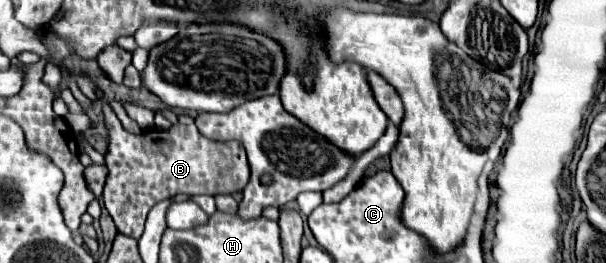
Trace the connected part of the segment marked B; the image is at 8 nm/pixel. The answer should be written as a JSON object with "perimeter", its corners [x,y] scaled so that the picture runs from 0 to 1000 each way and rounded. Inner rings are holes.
{"perimeter":[[[180,403],[170,411],[173,426],[173,479],[177,479],[177,586],[173,586],[173,624],[180,639],[180,669],[170,719],[170,760],[177,806],[183,814],[193,882],[216,897],[216,905],[233,905],[236,890],[236,852],[243,829],[243,806],[266,760],[276,760],[292,738],[384,738],[398,730],[411,684],[411,616],[404,593],[404,563],[398,540],[355,540],[342,532],[338,517],[328,510],[328,494],[318,479],[305,471],[285,471],[279,494],[239,494],[236,510],[216,510],[210,502],[196,449],[186,433]]]}

